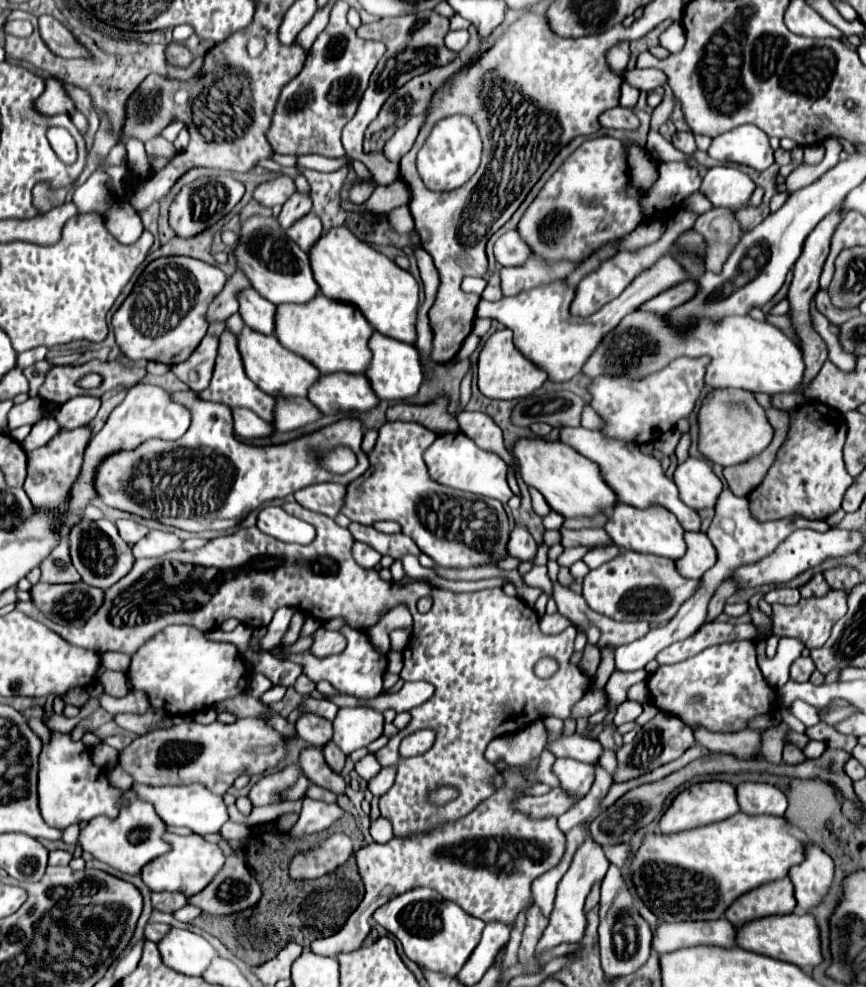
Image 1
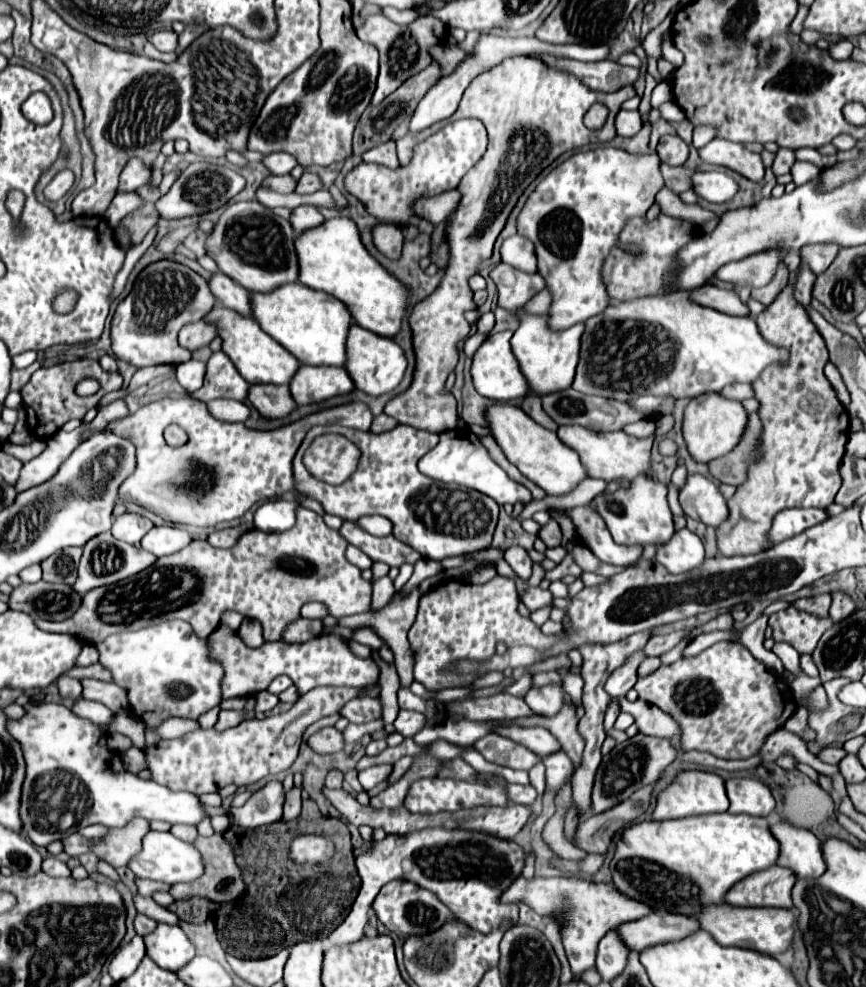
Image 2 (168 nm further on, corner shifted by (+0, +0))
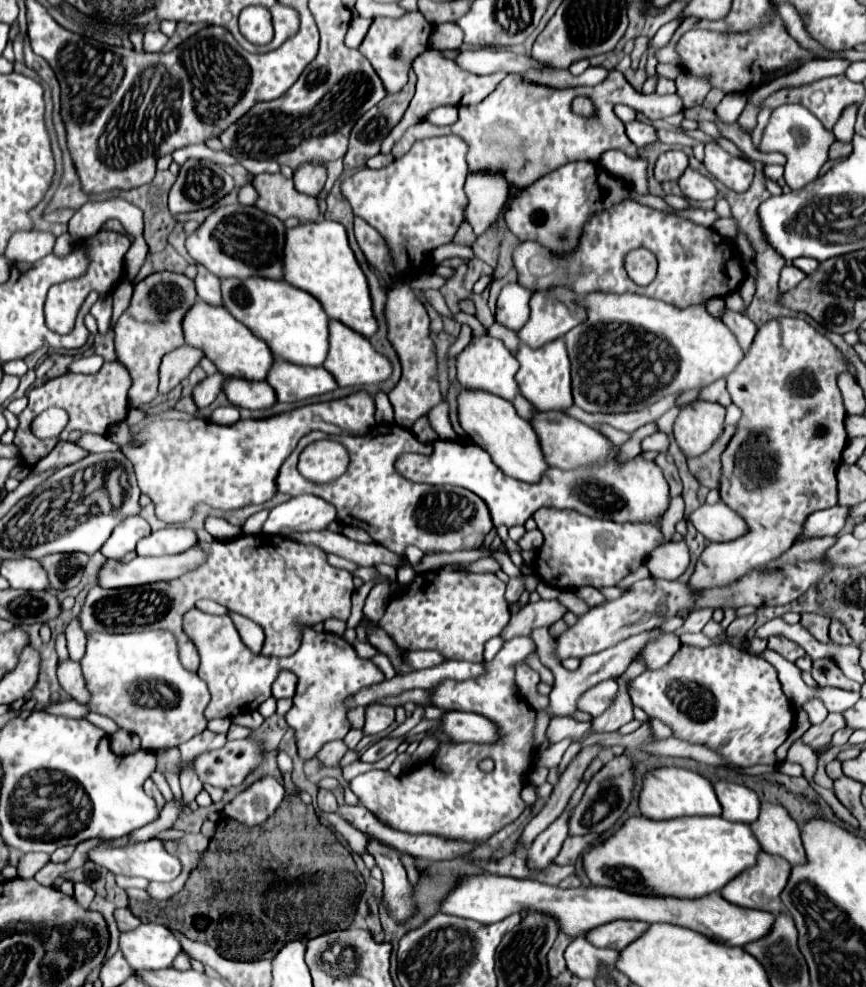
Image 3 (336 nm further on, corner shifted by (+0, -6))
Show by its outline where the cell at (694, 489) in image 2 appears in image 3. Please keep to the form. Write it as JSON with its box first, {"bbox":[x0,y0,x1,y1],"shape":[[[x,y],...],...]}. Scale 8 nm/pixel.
{"bbox":[687,502,745,542],"shape":[[[705,502],[693,510],[687,520],[711,542],[729,542],[745,534],[745,522],[723,502]]]}

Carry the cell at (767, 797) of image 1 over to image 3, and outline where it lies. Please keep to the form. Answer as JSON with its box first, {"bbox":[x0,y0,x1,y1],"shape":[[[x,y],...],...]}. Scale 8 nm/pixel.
{"bbox":[715,782,761,822],"shape":[[[715,782],[715,792],[717,798],[721,800],[723,806],[723,818],[731,820],[731,822],[755,822],[759,818],[761,812],[761,802],[759,796],[749,790],[747,786],[741,784],[733,784],[733,782]]]}

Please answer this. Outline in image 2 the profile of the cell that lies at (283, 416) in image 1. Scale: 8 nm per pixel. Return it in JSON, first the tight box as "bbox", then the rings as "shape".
{"bbox":[249,386,297,418],"shape":[[[249,386],[249,404],[267,418],[283,418],[297,406],[287,386]]]}

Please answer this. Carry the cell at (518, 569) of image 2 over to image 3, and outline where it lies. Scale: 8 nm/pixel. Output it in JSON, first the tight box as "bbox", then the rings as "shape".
{"bbox":[505,574,525,604],"shape":[[[521,574],[519,578],[511,578],[511,580],[507,582],[507,592],[505,592],[507,602],[509,602],[509,604],[517,602],[519,596],[523,594],[523,590],[525,590],[525,576]]]}

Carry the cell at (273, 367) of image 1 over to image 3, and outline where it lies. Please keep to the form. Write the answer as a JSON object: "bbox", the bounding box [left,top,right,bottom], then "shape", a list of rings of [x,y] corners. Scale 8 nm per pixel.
{"bbox":[185,300,273,380],"shape":[[[199,300],[191,310],[189,316],[185,316],[185,344],[191,344],[195,348],[201,348],[205,356],[217,366],[217,370],[229,378],[241,378],[241,380],[267,380],[271,368],[273,368],[273,352],[261,340],[255,336],[245,324],[235,320],[227,308],[213,308]]]}

